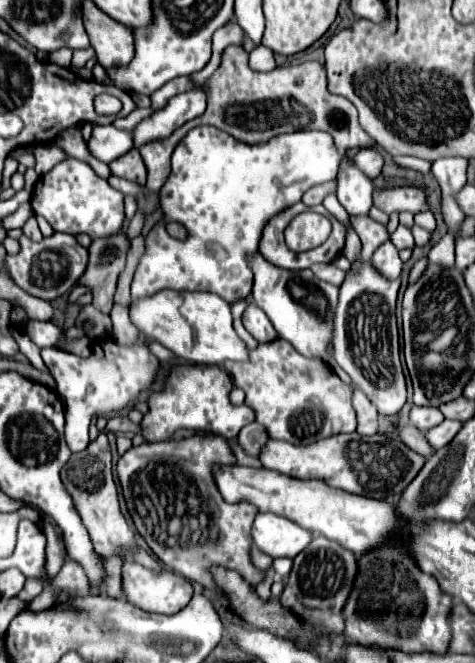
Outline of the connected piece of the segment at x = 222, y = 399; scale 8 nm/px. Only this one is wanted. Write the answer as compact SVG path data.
M176 362L172 364L170 378L166 382L166 388L162 392L152 392L148 400L148 414L140 422L140 436L146 442L160 442L168 440L174 436L178 430L206 430L206 432L216 432L224 436L226 440L234 440L238 432L254 422L256 414L252 408L246 404L232 404L230 402L230 390L232 390L232 380L228 372L220 366L192 366L186 362Z

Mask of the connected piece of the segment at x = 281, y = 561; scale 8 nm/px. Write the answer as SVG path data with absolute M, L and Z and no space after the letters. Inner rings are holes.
M277 558L273 561L272 568L274 568L274 582L281 582L287 584L289 573L293 566L293 559Z

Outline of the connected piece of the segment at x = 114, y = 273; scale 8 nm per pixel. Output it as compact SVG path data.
M120 232L110 238L98 238L88 248L90 262L84 276L80 278L80 284L92 288L92 306L102 314L110 314L112 310L112 296L116 290L118 274L124 270L128 246L128 240Z

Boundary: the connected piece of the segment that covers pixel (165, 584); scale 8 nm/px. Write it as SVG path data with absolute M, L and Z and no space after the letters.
M124 562L122 578L128 602L140 606L146 612L166 616L180 612L194 592L192 584L186 578L170 570L164 570L162 574L152 574L138 562Z

